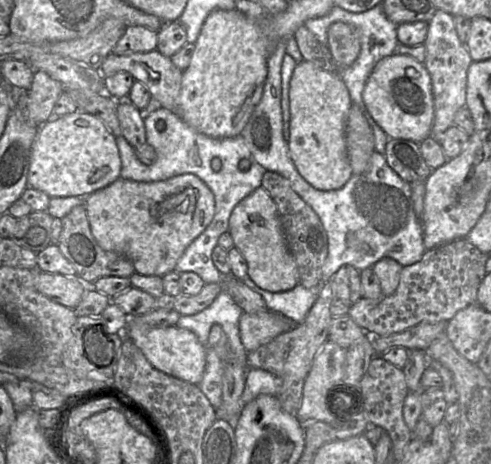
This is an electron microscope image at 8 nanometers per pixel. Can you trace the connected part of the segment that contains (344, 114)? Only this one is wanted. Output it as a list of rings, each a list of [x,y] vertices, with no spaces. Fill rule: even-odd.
[[[306,60],[296,64],[289,83],[290,135],[287,144],[297,171],[315,189],[340,189],[353,175],[345,139],[352,104],[337,71],[327,72]]]

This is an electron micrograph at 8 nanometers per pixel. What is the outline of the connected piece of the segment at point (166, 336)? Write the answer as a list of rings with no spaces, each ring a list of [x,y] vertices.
[[[128,323],[124,336],[130,339],[157,370],[190,384],[199,384],[206,365],[206,350],[190,330],[174,326],[152,328],[146,324]]]

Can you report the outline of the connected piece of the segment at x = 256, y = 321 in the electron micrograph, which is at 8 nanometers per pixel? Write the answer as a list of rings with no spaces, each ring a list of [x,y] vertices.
[[[270,310],[255,314],[244,312],[239,320],[239,335],[245,350],[251,352],[293,326],[288,318]]]

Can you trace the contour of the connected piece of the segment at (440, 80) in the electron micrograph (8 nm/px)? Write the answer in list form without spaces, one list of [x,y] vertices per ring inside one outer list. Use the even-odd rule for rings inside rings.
[[[437,9],[428,23],[428,33],[424,41],[425,60],[423,64],[431,78],[434,99],[431,136],[434,139],[440,139],[442,134],[454,125],[454,116],[458,109],[466,106],[467,72],[472,59],[466,45],[459,40],[454,16]]]

